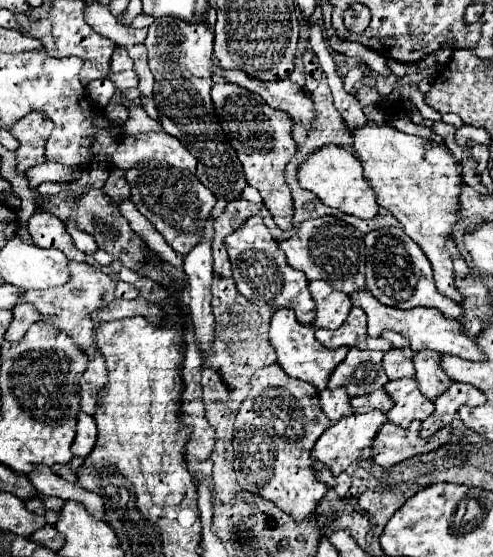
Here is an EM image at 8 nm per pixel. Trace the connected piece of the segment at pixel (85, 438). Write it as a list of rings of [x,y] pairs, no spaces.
[[[79,412],[77,414],[77,434],[75,434],[75,442],[71,446],[71,452],[75,456],[85,458],[91,452],[91,448],[95,446],[95,440],[97,440],[95,420],[89,418],[89,414]]]

